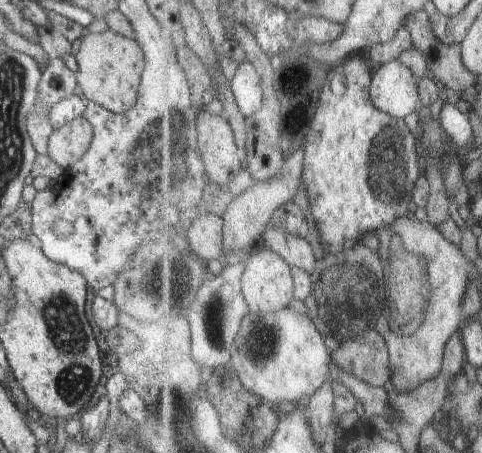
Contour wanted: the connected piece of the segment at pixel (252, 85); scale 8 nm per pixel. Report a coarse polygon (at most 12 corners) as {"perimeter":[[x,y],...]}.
{"perimeter":[[252,62],[239,66],[232,85],[248,117],[265,102],[263,76]]}

